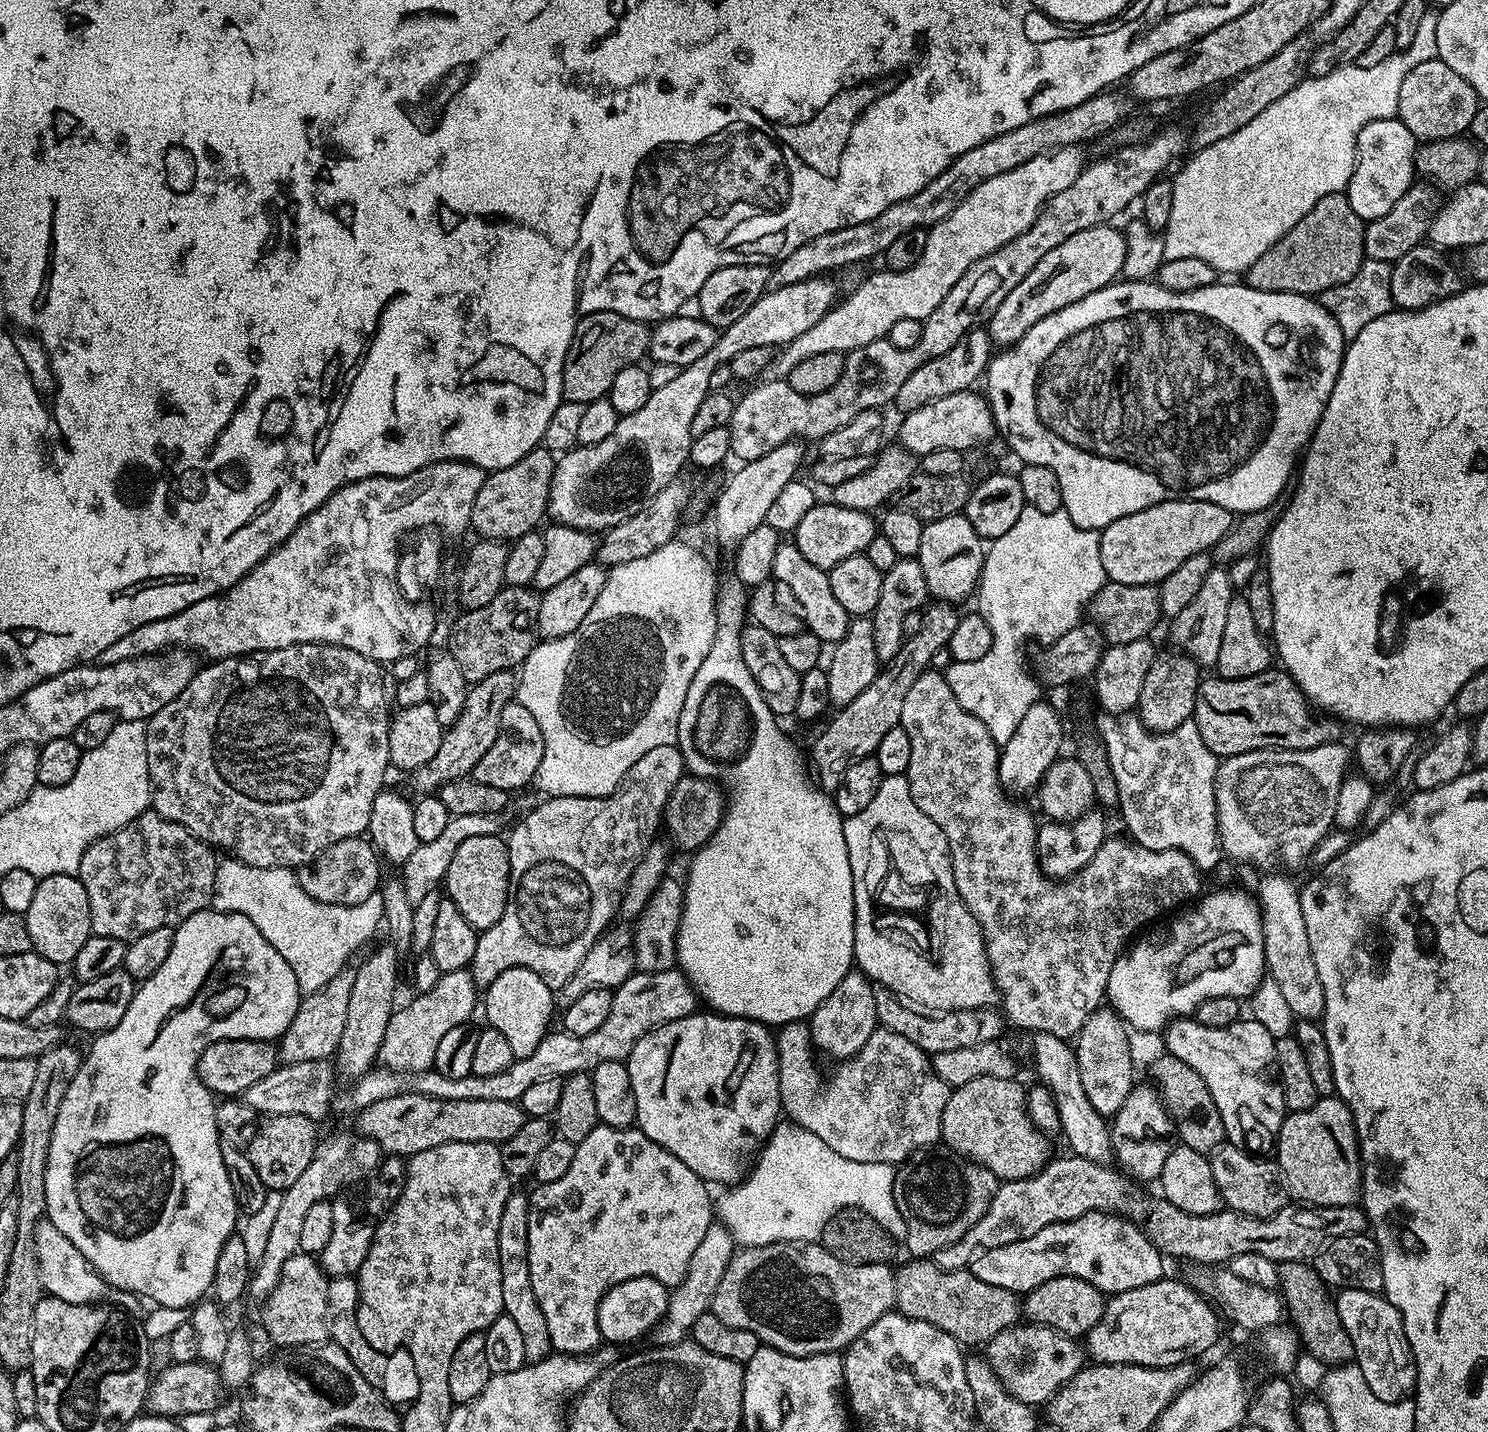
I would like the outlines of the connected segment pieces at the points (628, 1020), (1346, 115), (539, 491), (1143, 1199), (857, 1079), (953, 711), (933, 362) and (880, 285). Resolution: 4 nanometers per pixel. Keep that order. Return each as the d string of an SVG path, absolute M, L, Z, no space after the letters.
M673 970L670 972L642 972L633 971L631 978L619 988L612 992L612 1005L610 1014L606 1017L606 1022L594 1030L594 1034L584 1034L575 1036L563 1030L549 1031L548 1035L538 1042L538 1050L530 1054L530 1058L521 1060L513 1059L511 1066L501 1072L486 1072L483 1074L473 1074L466 1078L446 1078L434 1070L415 1073L415 1091L423 1096L433 1096L438 1100L493 1100L494 1102L519 1101L522 1094L526 1094L526 1089L534 1086L534 1082L543 1082L546 1078L567 1078L579 1072L591 1073L602 1062L627 1061L628 1055L634 1050L638 1038L642 1038L646 1033L652 1032L658 1026L674 1022L678 1018L686 1018L697 1011L698 995L696 989L692 987L688 977L683 971Z
M1428 10L1426 12L1415 32L1414 42L1404 52L1394 52L1390 58L1378 62L1378 66L1363 68L1355 63L1334 70L1325 76L1309 75L1301 80L1298 86L1294 86L1294 90L1290 90L1290 94L1282 94L1282 98L1278 98L1278 102L1270 102L1270 106L1266 106L1266 110L1262 110L1262 114L1257 114L1253 120L1246 122L1246 126L1242 126L1242 130L1234 130L1234 134L1230 134L1230 138L1222 138L1210 146L1199 149L1195 154L1192 154L1196 156L1190 157L1191 155L1189 155L1183 161L1183 164L1185 163L1184 169L1172 180L1174 207L1170 210L1170 222L1163 225L1162 228L1164 259L1202 258L1202 262L1210 262L1210 266L1214 266L1217 274L1224 274L1224 272L1247 273L1248 268L1254 266L1254 262L1258 262L1258 258L1262 258L1262 254L1266 254L1266 250L1270 250L1270 246L1274 246L1274 242L1278 242L1278 238L1282 238L1282 234L1286 234L1294 226L1298 226L1298 222L1302 222L1302 218L1306 218L1306 214L1310 214L1310 210L1314 210L1314 206L1318 206L1318 202L1322 198L1326 198L1326 194L1344 192L1356 165L1356 135L1362 130L1362 126L1366 126L1371 120L1393 119L1398 110L1398 90L1402 90L1402 82L1406 78L1406 74L1410 74L1410 70L1414 70L1414 66L1418 66L1418 62L1430 62L1437 59L1438 22L1436 18L1435 11Z
M541 446L530 450L530 454L514 462L514 466L487 473L482 490L478 490L478 498L474 498L471 531L476 531L475 535L485 540L505 542L517 540L527 532L537 531L541 527L540 519L546 516L550 508L556 461L557 457Z
M1075 1154L1067 1155L1061 1160L1049 1159L1032 1176L1003 1181L997 1187L986 1214L982 1214L982 1218L978 1218L978 1222L974 1222L958 1242L942 1246L942 1250L935 1252L930 1257L932 1263L942 1270L968 1268L986 1250L1028 1240L1038 1234L1038 1230L1046 1230L1046 1226L1065 1224L1067 1220L1077 1220L1091 1212L1104 1212L1136 1224L1165 1258L1177 1256L1183 1262L1213 1266L1227 1265L1228 1261L1238 1258L1238 1254L1247 1252L1262 1254L1262 1258L1270 1258L1277 1265L1295 1260L1308 1262L1328 1241L1343 1236L1359 1236L1368 1228L1368 1216L1363 1207L1356 1204L1325 1208L1289 1206L1269 1216L1247 1216L1231 1210L1186 1214L1186 1210L1178 1210L1178 1206L1163 1196L1151 1196L1146 1189L1138 1188L1130 1177L1115 1172L1108 1164L1099 1164Z
M807 1023L783 1025L775 1033L776 1053L780 1067L780 1106L783 1115L799 1128L822 1138L834 1154L850 1158L850 1162L882 1162L899 1166L922 1148L931 1148L940 1140L942 1110L946 1110L948 1084L932 1073L929 1057L914 1042L894 1034L888 1028L877 1027L874 1034L858 1050L856 1056L839 1065L832 1082L824 1085L812 1066L814 1045Z
M929 670L923 672L918 678L918 682L914 682L914 686L910 686L910 691L906 694L906 702L902 705L902 718L899 727L904 728L906 734L910 734L910 766L906 773L910 782L910 794L914 794L914 802L918 802L918 810L922 810L922 814L927 814L929 818L934 818L934 822L938 822L942 834L946 834L946 842L950 846L950 858L954 870L954 886L958 886L958 894L962 898L962 902L966 902L970 914L974 914L974 918L984 935L984 945L988 951L988 961L992 967L992 979L996 982L996 990L1002 1004L1004 1000L1002 1012L1007 1023L1011 1027L1013 1024L1016 1028L1025 1028L1028 1034L1045 1032L1059 1040L1071 1041L1079 1035L1088 1016L1099 1009L1105 1001L1108 983L1110 982L1110 970L1121 952L1125 951L1129 941L1145 926L1159 921L1161 919L1159 916L1163 912L1169 911L1168 913L1171 913L1201 895L1201 869L1196 867L1190 857L1182 854L1182 850L1150 850L1140 847L1135 842L1129 842L1127 839L1124 841L1108 838L1098 850L1098 854L1094 854L1094 858L1090 858L1090 862L1085 868L1078 870L1063 882L1053 882L1044 876L1036 861L1037 821L1032 821L1031 814L1022 805L1011 804L1010 801L1006 800L1008 798L1000 786L1000 775L998 774L1000 748L994 742L994 738L990 738L990 730L986 730L986 726L982 726L982 722L978 722L978 718L974 718L972 714L962 710L958 698L954 698L954 690L950 690L943 671Z
M977 326L963 333L960 340L946 354L932 356L930 362L918 366L910 378L906 378L901 388L898 389L894 404L901 408L901 413L907 414L918 410L918 406L926 406L930 402L938 402L938 398L946 398L950 394L967 392L972 384L981 379L988 369L988 361L994 355L994 341L988 335L987 327Z
M1070 144L1061 148L1051 148L1047 152L1014 166L1004 174L994 174L994 178L986 178L954 210L945 220L928 229L926 250L922 250L922 258L914 262L906 270L890 272L879 270L868 276L852 293L848 300L841 299L818 322L818 326L810 326L806 334L798 334L794 342L783 345L773 355L768 365L767 375L772 378L786 378L798 362L811 358L814 354L827 352L843 352L855 350L858 346L870 346L870 342L883 340L888 335L890 326L902 318L914 318L923 322L927 316L934 314L934 306L950 294L950 286L988 254L994 254L1002 246L1006 246L1018 234L1038 218L1048 199L1058 190L1066 190L1078 178L1084 168L1086 157L1081 145Z

